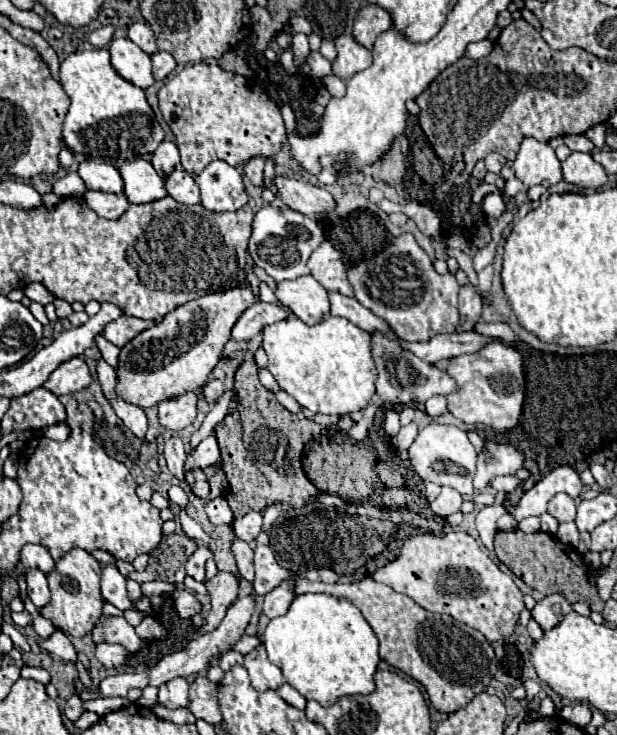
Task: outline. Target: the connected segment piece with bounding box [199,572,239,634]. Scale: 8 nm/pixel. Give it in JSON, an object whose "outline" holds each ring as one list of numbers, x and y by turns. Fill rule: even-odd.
{"outline":[[219,572,215,578,211,578,207,582,207,590,211,596,211,612,207,616,207,622,203,624,203,628,199,630,199,634,207,634,213,628,219,626,219,622,223,620,227,608,231,606,231,602,235,602,237,592,239,592,239,578,231,572]]}

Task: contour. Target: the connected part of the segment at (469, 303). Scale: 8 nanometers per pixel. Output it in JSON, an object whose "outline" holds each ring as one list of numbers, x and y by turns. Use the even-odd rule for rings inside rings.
{"outline":[[463,286,459,292,459,330,455,332,469,332,471,326,475,326,475,322,481,320,481,296,479,290,475,286]]}

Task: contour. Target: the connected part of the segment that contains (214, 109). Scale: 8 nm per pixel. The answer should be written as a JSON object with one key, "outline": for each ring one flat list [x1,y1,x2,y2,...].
{"outline":[[205,62,187,64,177,76,173,76,159,90,159,108,163,112,165,122,171,126,177,138,181,164,191,176,201,174,203,168,211,164,215,158,231,166,241,166,249,162,253,156,273,156,281,148,281,144,287,140,285,122,277,104,251,80,235,72,227,72,219,68,217,64,205,64]]}

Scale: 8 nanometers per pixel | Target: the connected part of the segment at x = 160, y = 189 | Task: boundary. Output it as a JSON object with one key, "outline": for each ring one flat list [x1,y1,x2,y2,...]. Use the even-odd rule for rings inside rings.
{"outline":[[137,158,121,166,121,176,125,180,125,196,133,204,147,204,167,196,163,178,155,172,151,162]]}

